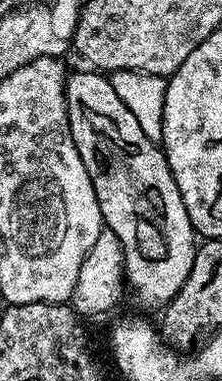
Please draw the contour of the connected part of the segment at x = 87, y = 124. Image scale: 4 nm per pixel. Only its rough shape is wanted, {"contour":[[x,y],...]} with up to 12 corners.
{"contour":[[105,73],[66,80],[125,285],[162,308],[196,231],[166,151]]}

